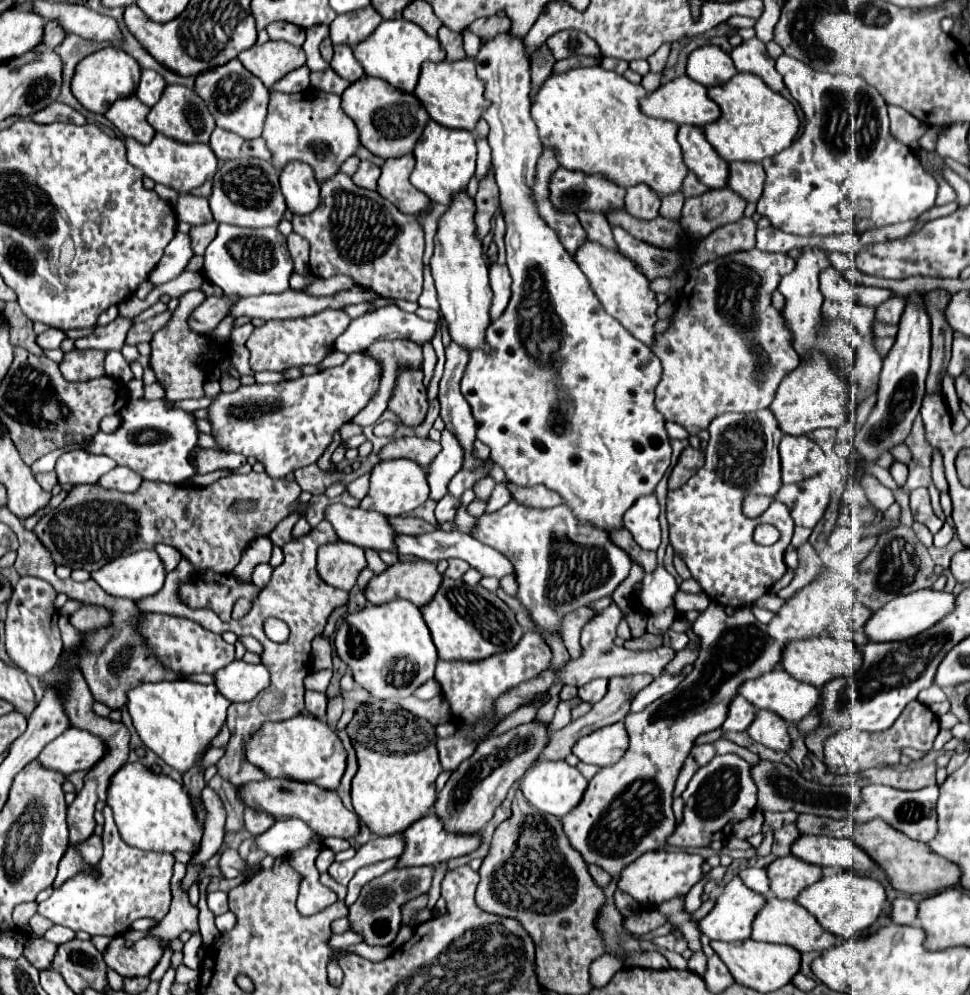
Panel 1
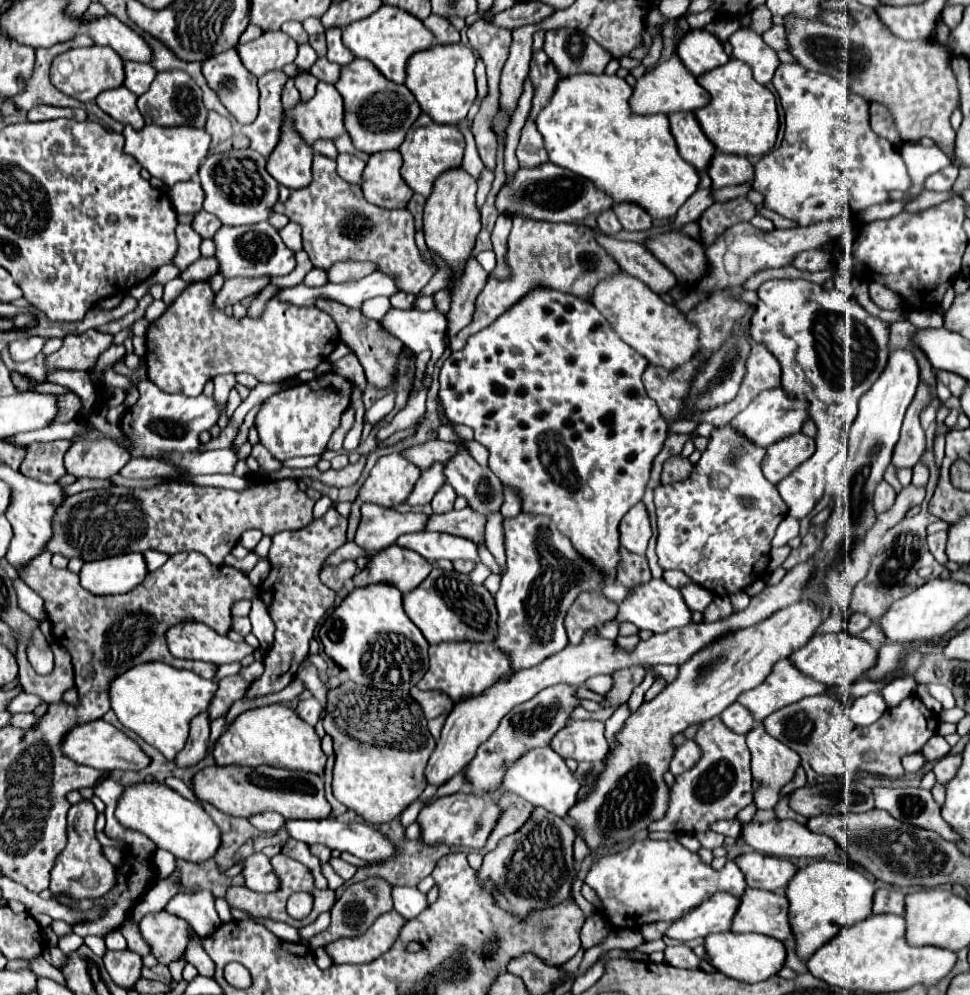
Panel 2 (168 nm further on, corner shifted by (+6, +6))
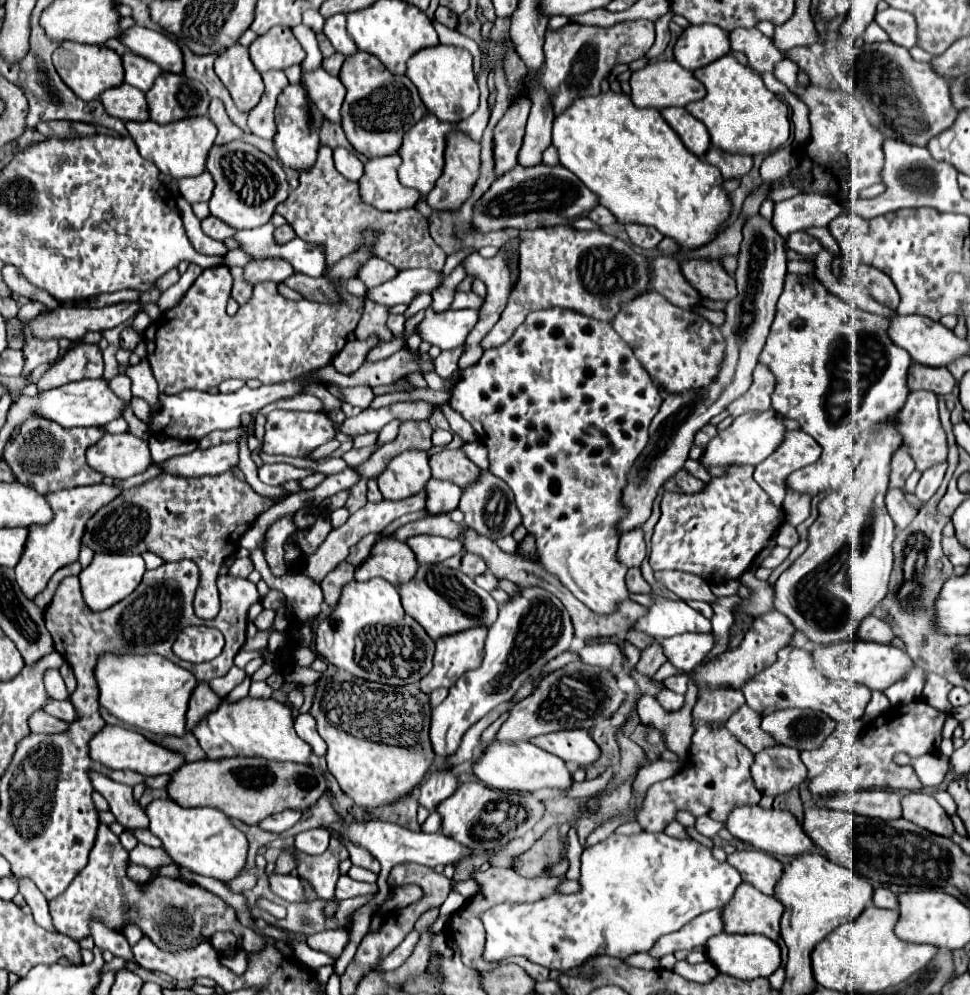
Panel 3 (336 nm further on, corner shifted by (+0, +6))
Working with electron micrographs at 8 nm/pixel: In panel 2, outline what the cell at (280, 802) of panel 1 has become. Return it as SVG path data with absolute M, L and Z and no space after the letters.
M209 766L199 770L191 780L191 790L199 802L209 802L217 810L249 818L261 812L279 812L287 820L297 818L325 818L331 814L331 806L325 800L323 778L303 770L285 770L273 766Z

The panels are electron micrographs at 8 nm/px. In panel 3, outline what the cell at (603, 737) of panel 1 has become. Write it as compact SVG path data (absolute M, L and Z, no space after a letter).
M559 730L537 736L531 742L551 754L557 754L569 766L579 766L579 768L593 764L601 756L601 748L587 730Z

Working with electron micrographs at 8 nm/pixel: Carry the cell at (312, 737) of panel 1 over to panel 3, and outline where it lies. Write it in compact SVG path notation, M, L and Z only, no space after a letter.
M247 696L235 704L227 704L223 700L221 706L193 730L193 734L211 760L231 756L261 756L281 762L309 764L311 758L311 746L307 746L307 742L295 734L295 718L291 708L273 698L263 700Z

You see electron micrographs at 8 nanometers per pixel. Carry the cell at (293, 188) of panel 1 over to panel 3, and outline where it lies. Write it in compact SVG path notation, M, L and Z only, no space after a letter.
M289 84L283 94L277 100L275 108L275 124L277 124L277 134L275 134L275 152L285 168L293 170L309 170L315 160L317 160L317 150L319 150L319 134L311 126L309 120L309 106L305 92L301 90L299 84Z

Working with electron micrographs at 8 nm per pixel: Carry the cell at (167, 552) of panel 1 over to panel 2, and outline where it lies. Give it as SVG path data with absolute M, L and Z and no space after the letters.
M147 550L147 552L143 552L143 558L145 558L145 562L147 562L147 570L153 572L153 570L157 570L159 566L163 566L169 556L167 556L167 554L161 554L161 552L155 552L155 550Z

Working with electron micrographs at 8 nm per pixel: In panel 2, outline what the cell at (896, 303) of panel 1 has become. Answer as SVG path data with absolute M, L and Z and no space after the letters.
M871 282L869 284L869 294L871 294L871 300L879 308L885 308L885 310L897 310L897 308L901 308L901 296L895 294L893 290L889 290L887 286L879 284L879 282Z

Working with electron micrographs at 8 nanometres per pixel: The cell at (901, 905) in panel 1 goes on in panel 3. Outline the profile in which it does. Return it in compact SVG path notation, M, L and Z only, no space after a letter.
M880 886L875 890L873 894L873 904L877 908L891 908L891 910L897 910L899 908L899 900L897 900L897 894L893 894L887 887Z

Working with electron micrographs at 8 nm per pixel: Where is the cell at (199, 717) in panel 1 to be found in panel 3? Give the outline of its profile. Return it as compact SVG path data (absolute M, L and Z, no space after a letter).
M105 654L99 658L95 668L99 684L99 704L107 708L121 722L143 728L153 734L183 736L185 734L185 714L199 680L181 666L159 654L147 656L115 656Z

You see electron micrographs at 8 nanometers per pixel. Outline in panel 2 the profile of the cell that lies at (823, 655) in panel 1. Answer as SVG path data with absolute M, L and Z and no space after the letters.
M839 632L839 634L823 634L823 636L813 636L801 650L797 650L791 656L793 664L809 674L811 678L815 678L817 682L825 684L825 686L841 686L847 688L851 686L855 680L859 680L861 676L865 676L877 662L877 650L865 642L863 638L851 636L847 632Z

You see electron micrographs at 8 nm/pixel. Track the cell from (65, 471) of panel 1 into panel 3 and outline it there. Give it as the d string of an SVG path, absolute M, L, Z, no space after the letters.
M125 432L125 434L105 434L97 444L87 448L85 456L87 456L87 464L95 472L99 472L103 476L109 476L109 478L129 478L129 476L135 476L135 474L147 470L149 464L151 464L147 440L137 438L129 432Z

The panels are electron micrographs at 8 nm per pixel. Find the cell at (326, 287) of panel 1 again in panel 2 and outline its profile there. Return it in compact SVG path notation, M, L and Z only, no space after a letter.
M341 262L335 264L329 270L329 280L331 282L345 282L345 280L361 280L375 272L377 266L373 262Z

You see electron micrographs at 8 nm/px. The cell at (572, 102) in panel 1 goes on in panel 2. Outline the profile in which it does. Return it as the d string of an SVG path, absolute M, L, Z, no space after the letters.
M575 74L573 78L563 78L545 110L537 116L537 130L545 140L549 160L561 168L567 168L583 178L587 178L597 190L613 198L615 204L629 202L641 206L653 220L673 218L677 210L687 202L687 198L699 186L699 172L693 164L685 162L677 150L675 138L669 130L669 120L665 114L635 114L631 112L627 100L633 88L619 76L607 74Z

